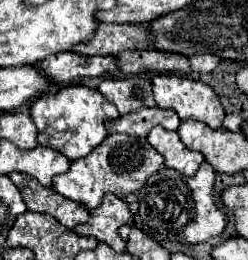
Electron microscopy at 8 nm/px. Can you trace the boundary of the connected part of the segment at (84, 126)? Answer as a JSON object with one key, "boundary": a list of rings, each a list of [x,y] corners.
{"boundary":[[[87,86],[63,88],[57,94],[37,98],[31,106],[31,118],[39,130],[39,144],[65,154],[69,160],[85,158],[95,146],[99,146],[107,136],[105,120],[115,120],[117,116],[117,108],[105,100],[99,90]]]}

